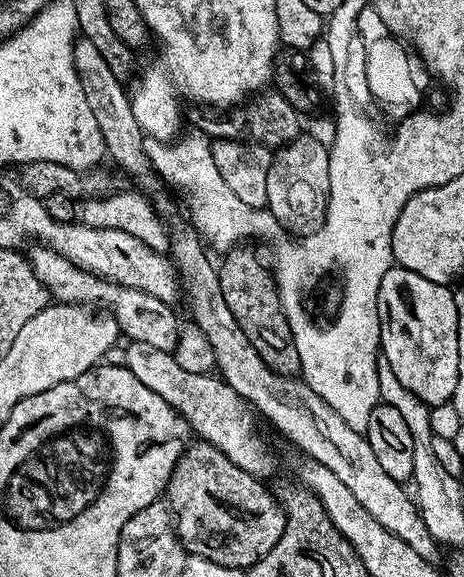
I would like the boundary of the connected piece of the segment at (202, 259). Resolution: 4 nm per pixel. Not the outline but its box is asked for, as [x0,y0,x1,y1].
[170,222,438,561]

